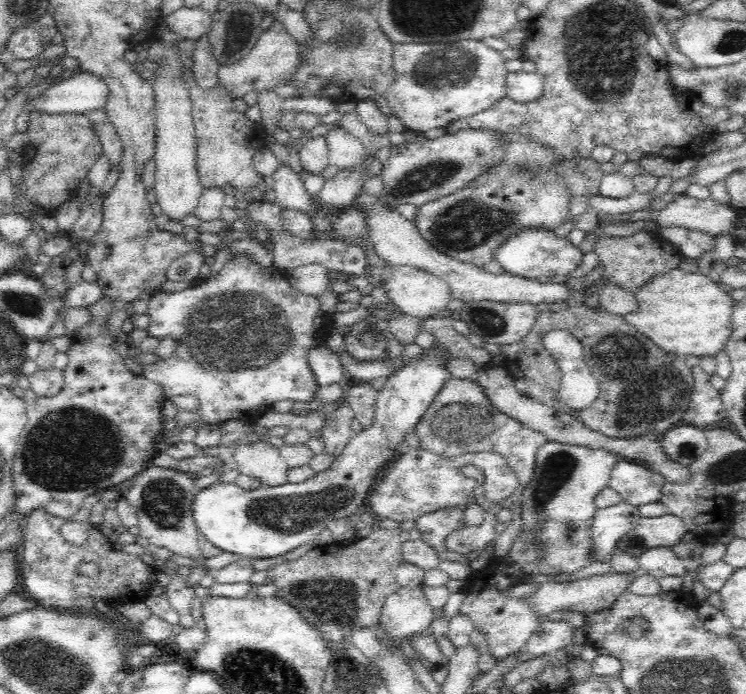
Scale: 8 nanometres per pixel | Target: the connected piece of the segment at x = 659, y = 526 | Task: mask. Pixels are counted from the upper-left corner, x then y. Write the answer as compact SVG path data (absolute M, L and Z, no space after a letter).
M666 513L658 518L642 517L638 526L619 540L616 549L638 557L650 548L670 548L678 544L686 532L684 521L679 516Z

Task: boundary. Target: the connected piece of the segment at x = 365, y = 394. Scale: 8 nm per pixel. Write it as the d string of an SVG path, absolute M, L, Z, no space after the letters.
M347 382L344 404L352 410L362 428L372 424L375 417L375 402L378 391L370 383Z

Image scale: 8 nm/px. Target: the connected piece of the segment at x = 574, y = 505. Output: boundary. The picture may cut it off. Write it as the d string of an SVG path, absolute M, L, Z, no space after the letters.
M554 441L538 449L532 480L518 500L522 508L519 534L526 541L546 545L542 557L548 568L556 568L560 574L572 574L593 564L589 558L590 527L599 509L594 497L608 487L612 469L619 459L604 449Z

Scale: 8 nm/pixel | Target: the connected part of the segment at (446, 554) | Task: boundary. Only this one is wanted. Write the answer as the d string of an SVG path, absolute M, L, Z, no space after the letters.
M446 507L428 514L420 515L415 524L422 533L422 539L436 549L438 558L443 560L462 560L462 555L453 553L445 547L445 538L460 529L461 510L458 507Z

